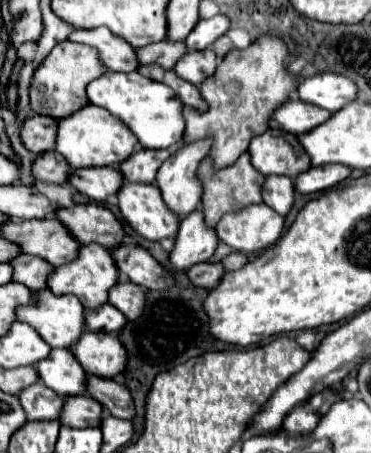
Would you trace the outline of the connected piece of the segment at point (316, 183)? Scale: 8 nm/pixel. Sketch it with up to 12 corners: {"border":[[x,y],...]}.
{"border":[[315,166],[295,178],[297,192],[321,192],[343,182],[353,168]]}

